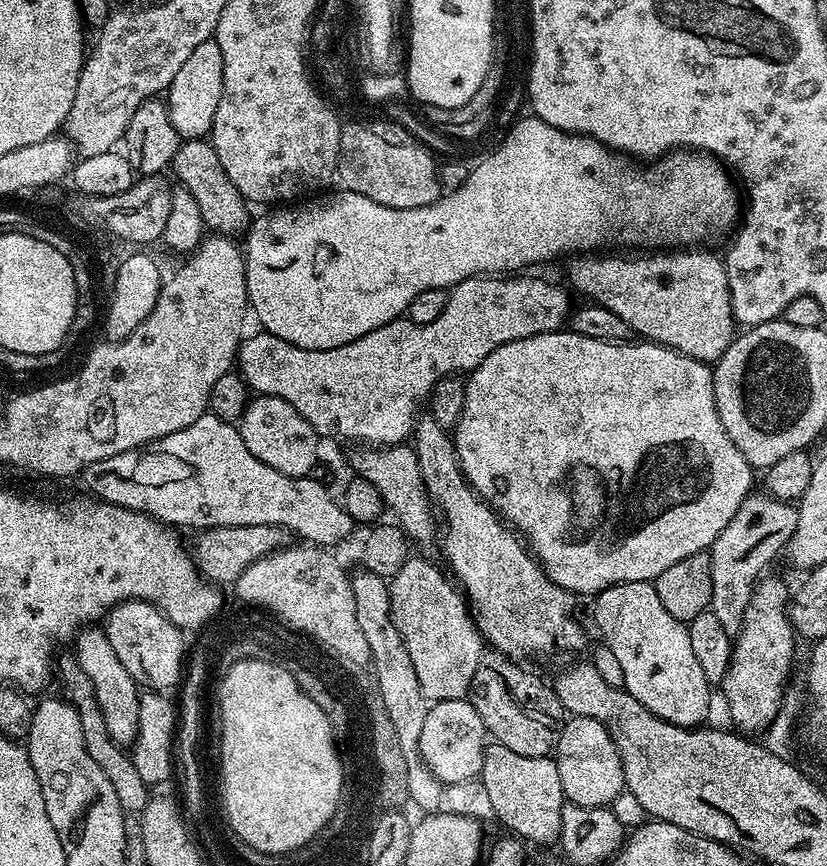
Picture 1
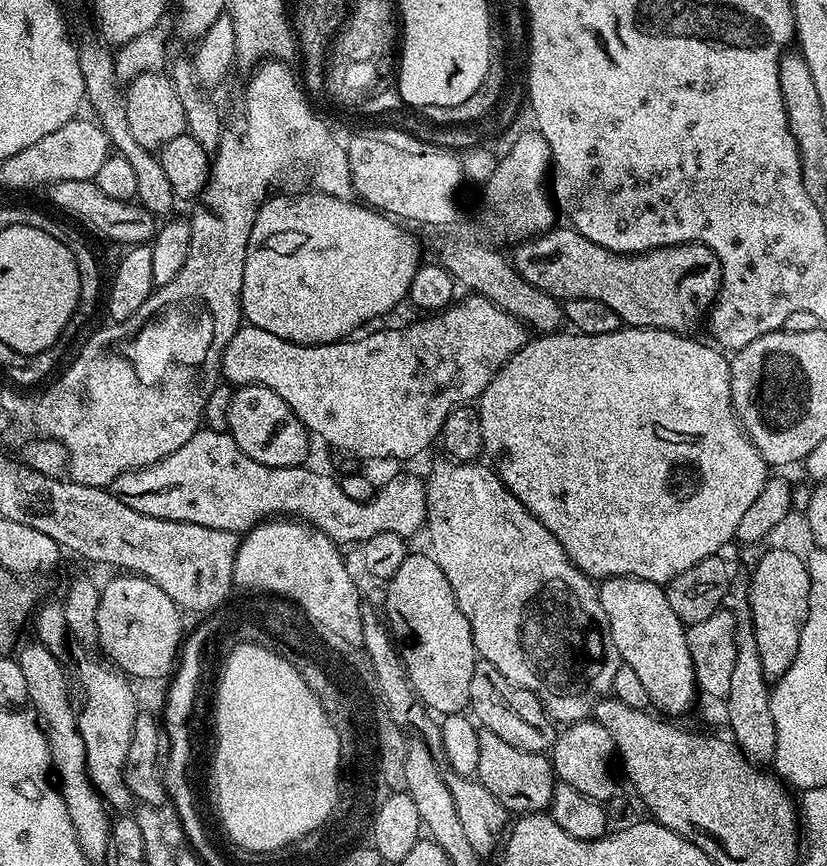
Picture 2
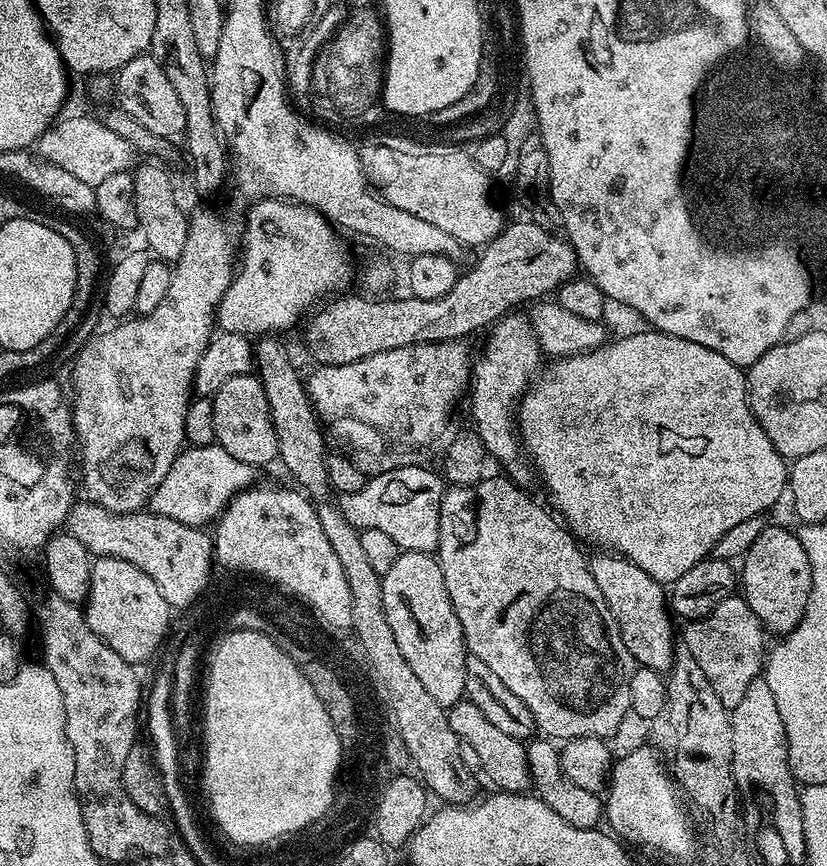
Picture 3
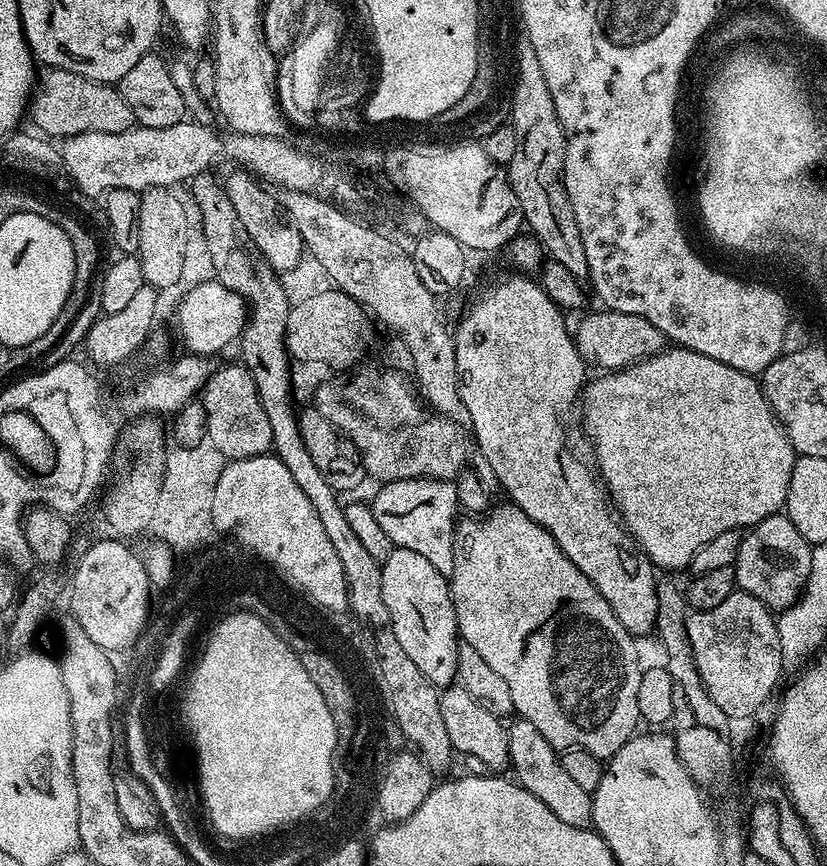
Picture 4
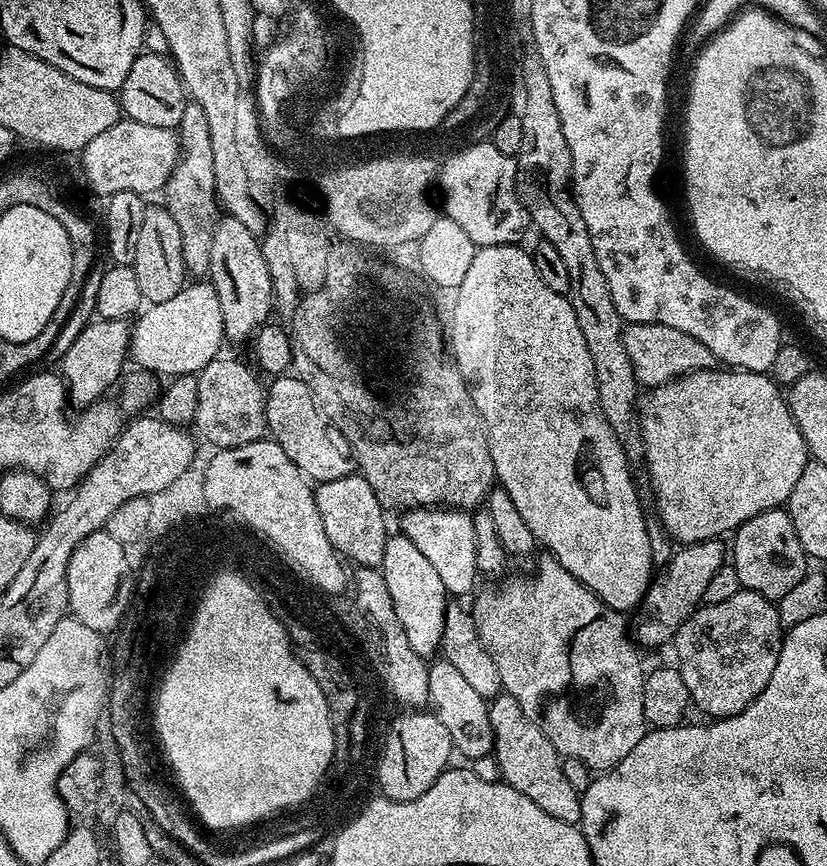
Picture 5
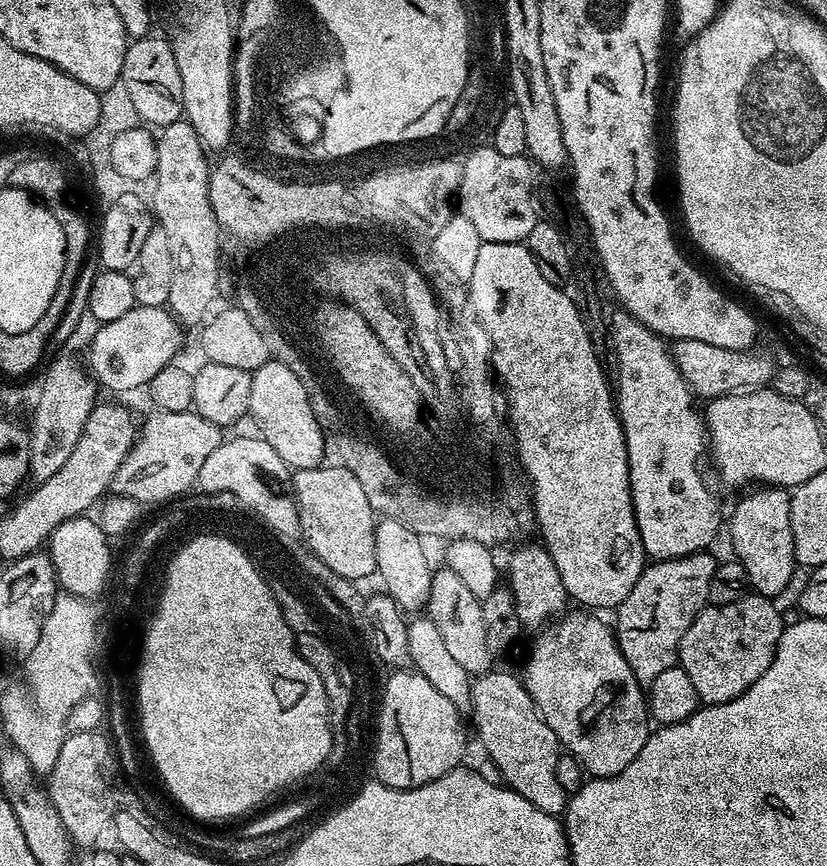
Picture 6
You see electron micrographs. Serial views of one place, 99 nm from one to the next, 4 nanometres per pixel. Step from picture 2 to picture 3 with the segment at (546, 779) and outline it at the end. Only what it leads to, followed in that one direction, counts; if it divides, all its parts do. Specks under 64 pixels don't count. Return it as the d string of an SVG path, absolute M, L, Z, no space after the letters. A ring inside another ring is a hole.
M467 698L452 705L447 709L447 713L454 734L458 734L463 743L474 746L480 763L479 771L488 775L493 789L502 792L527 793L532 788L532 775L528 765L528 749L525 741L510 738L510 734L498 730L498 726L493 726L482 714L482 710L478 710L478 706L474 706L474 702Z

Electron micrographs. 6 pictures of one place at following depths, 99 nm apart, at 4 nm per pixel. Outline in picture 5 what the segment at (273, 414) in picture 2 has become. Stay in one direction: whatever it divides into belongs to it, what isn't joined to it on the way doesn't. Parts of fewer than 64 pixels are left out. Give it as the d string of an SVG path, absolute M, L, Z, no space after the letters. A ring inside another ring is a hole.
M217 358L196 376L198 410L194 428L213 445L213 449L233 448L254 442L265 435L268 423L264 413L265 385L240 360Z

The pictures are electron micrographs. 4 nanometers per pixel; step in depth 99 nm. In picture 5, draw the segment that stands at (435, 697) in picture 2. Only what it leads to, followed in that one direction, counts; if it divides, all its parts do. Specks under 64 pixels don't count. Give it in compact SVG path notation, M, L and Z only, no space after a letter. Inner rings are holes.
M403 534L389 535L386 542L386 558L382 565L386 578L386 590L390 590L390 602L394 602L394 614L398 614L398 622L402 622L402 630L410 642L414 654L432 658L440 652L444 615L450 603L446 586L442 586L442 578L438 578L438 570L418 551L418 546L410 542Z

